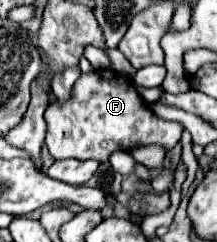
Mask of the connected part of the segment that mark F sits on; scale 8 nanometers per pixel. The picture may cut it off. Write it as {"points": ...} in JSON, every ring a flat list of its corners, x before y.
{"points":[[91,70,89,74,81,74,79,82,75,82,75,98,71,98,67,106,59,106,59,102,55,102,55,106,49,106,45,110,45,120,47,120,45,144,55,160,75,158,75,160,97,160,103,164,109,162,109,156,117,150,131,152,133,148,151,146,151,144,163,146,167,152,171,152,181,140,181,132,183,132,183,126,179,122,169,122,151,114,151,110,145,106,143,98,137,94,129,78,113,70]]}

